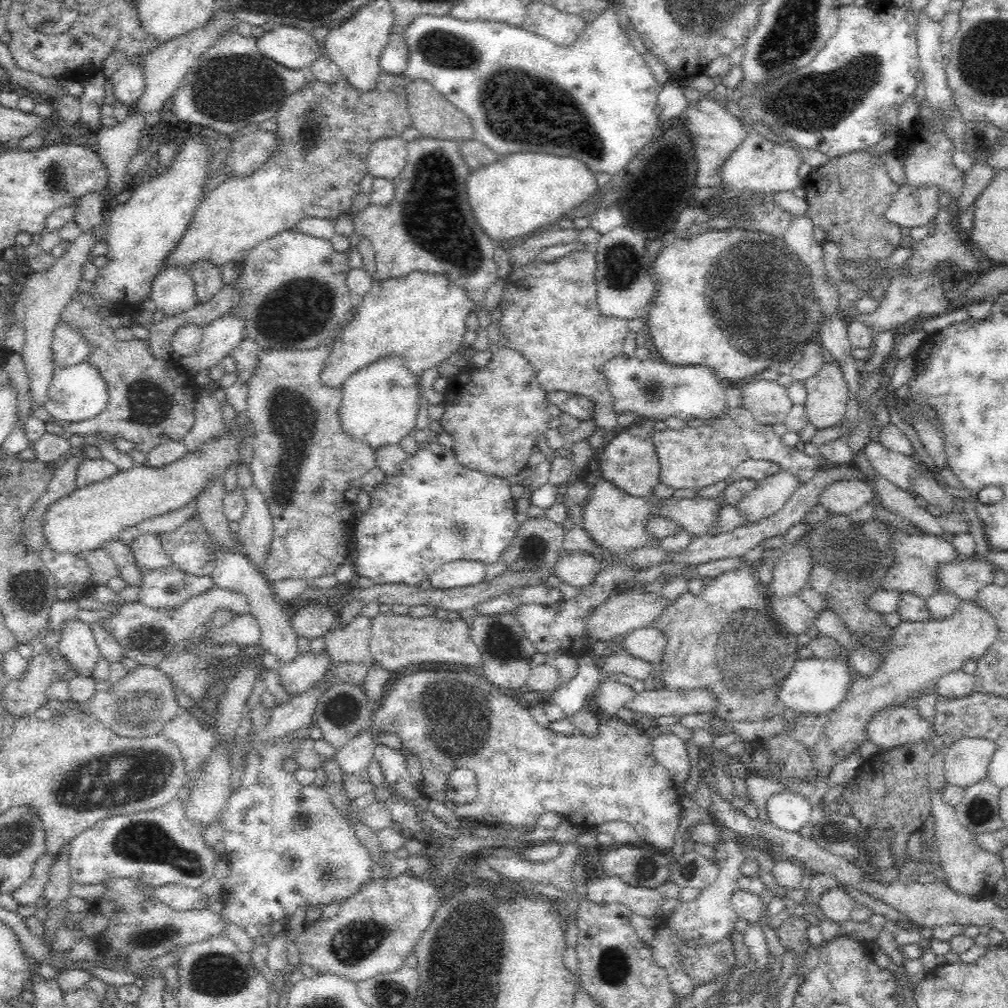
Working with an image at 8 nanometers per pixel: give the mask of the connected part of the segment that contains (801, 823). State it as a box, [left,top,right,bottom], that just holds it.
[766,789,812,832]

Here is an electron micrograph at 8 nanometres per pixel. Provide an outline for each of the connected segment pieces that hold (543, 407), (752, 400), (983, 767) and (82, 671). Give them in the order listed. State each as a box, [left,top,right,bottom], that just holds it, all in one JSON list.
[[441,345,551,477],[742,379,792,426],[944,738,996,789],[56,619,101,678]]

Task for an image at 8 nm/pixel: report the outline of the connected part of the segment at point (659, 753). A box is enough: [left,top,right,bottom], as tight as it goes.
[651,732,691,783]

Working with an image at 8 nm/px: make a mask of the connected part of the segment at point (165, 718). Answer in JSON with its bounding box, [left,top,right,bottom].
[76,665,181,738]

